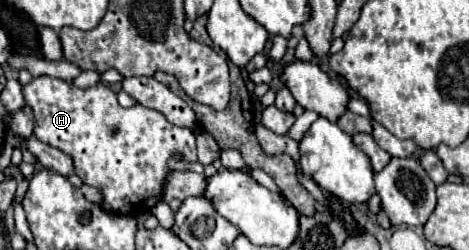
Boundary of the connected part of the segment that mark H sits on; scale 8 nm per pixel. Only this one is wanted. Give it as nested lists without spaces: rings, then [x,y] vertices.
[[[38,76],[24,86],[24,98],[36,118],[34,136],[72,154],[76,174],[84,184],[100,190],[100,206],[108,212],[138,216],[150,210],[162,198],[168,160],[174,152],[182,152],[188,162],[196,162],[196,140],[190,128],[174,126],[164,114],[140,104],[122,108],[116,92],[102,82],[80,90],[60,78]]]

